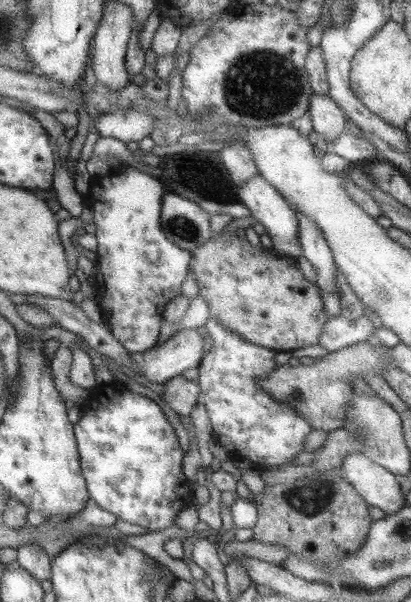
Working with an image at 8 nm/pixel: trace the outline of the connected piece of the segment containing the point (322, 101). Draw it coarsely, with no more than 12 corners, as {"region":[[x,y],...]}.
{"region":[[328,95],[309,100],[312,131],[325,143],[346,128]]}

